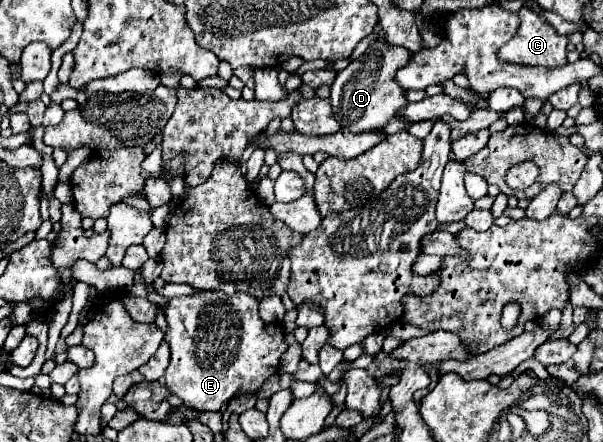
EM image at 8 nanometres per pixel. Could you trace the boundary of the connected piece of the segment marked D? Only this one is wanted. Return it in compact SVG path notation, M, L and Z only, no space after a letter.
M376 42L376 50L368 48L360 58L350 62L348 68L338 72L330 94L336 120L352 134L376 130L388 120L392 120L392 112L406 104L404 90L394 82L394 74L400 66L408 64L410 58L412 54L404 52L404 48L386 46L386 42Z

